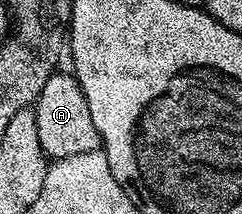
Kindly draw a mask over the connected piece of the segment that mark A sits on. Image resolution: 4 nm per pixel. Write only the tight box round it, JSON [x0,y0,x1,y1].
[33,73,100,160]

